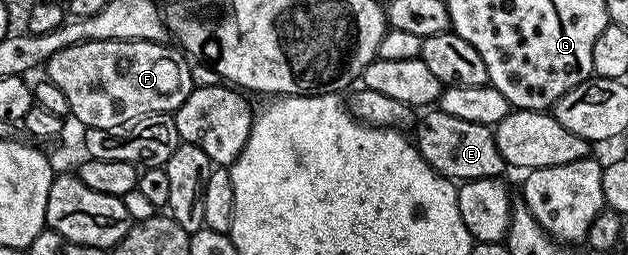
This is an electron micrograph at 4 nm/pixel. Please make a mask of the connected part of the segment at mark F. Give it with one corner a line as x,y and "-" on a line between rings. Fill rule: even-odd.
84,41
55,51
55,55
45,62
43,73
55,87
59,87
59,91
63,91
63,95
67,95
72,120
77,120
85,129
106,129
119,127
119,123
127,123
139,115
176,113
195,87
188,63
180,48
160,41

